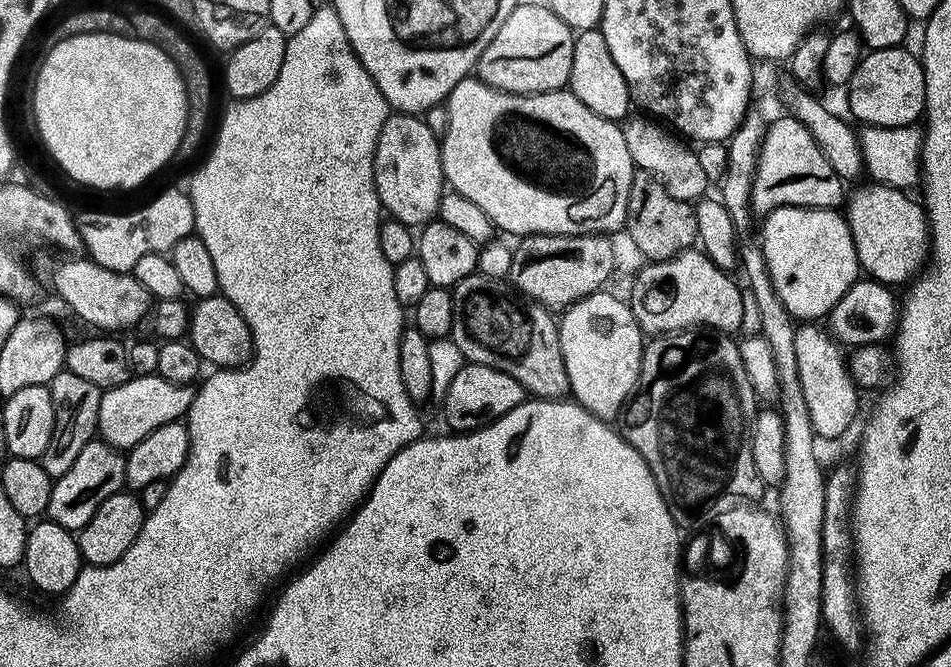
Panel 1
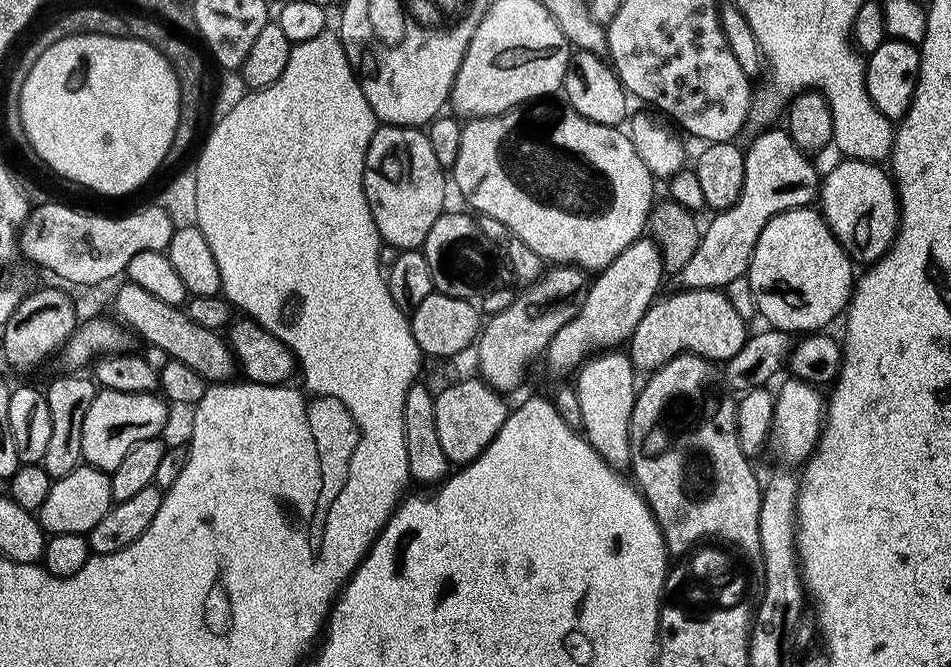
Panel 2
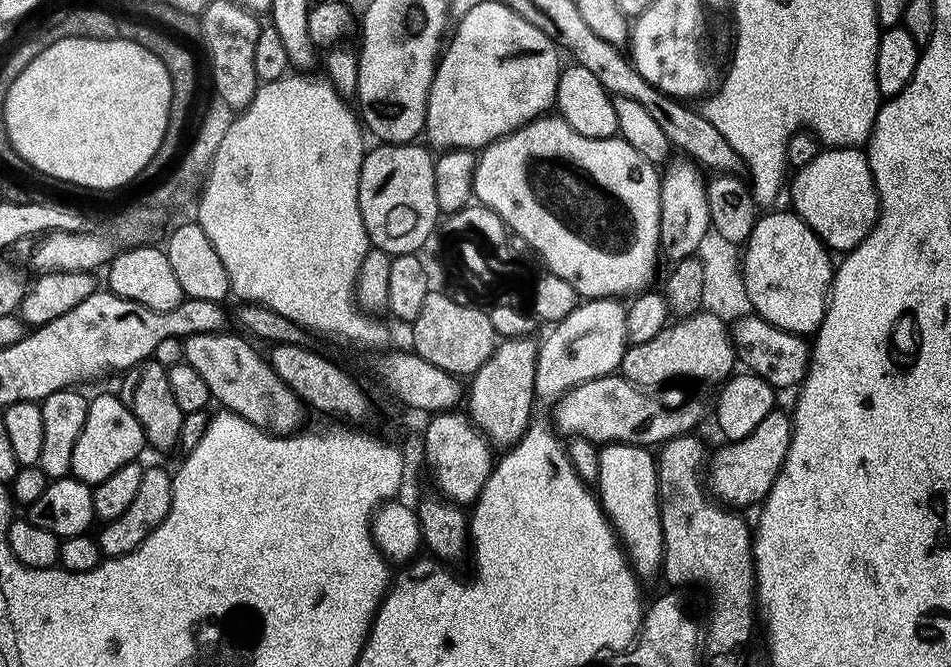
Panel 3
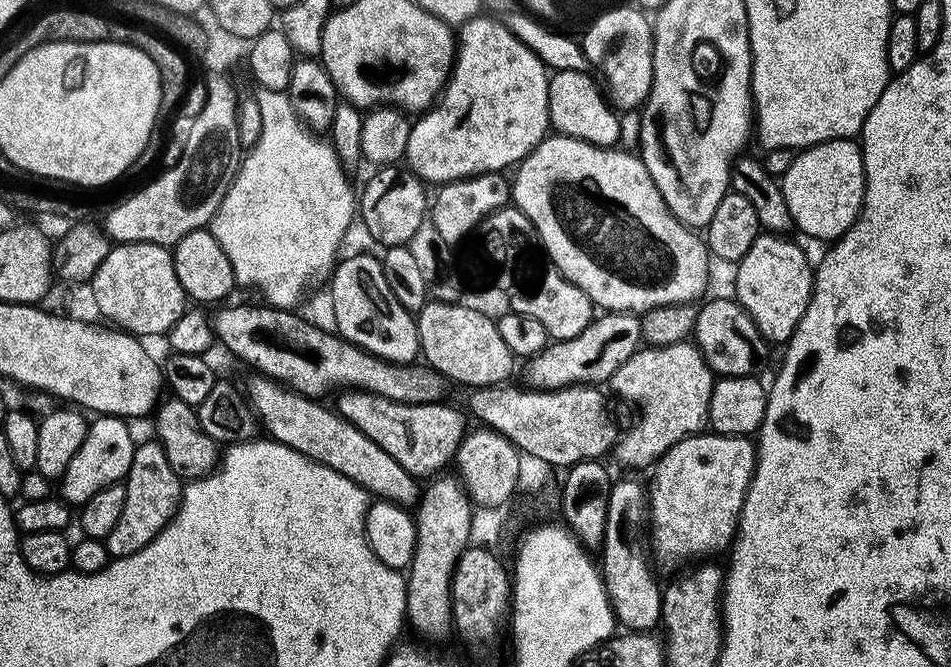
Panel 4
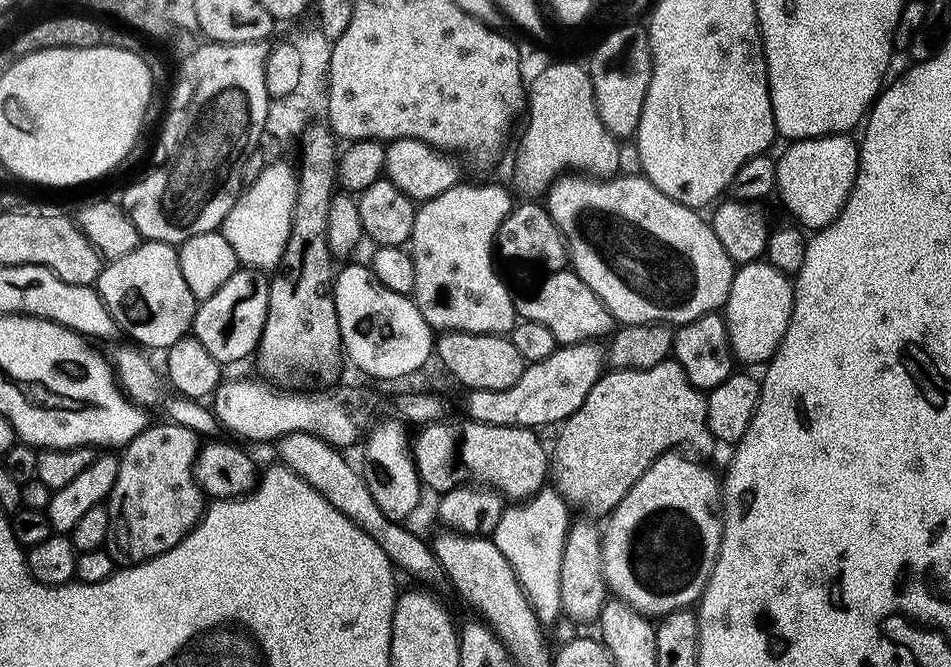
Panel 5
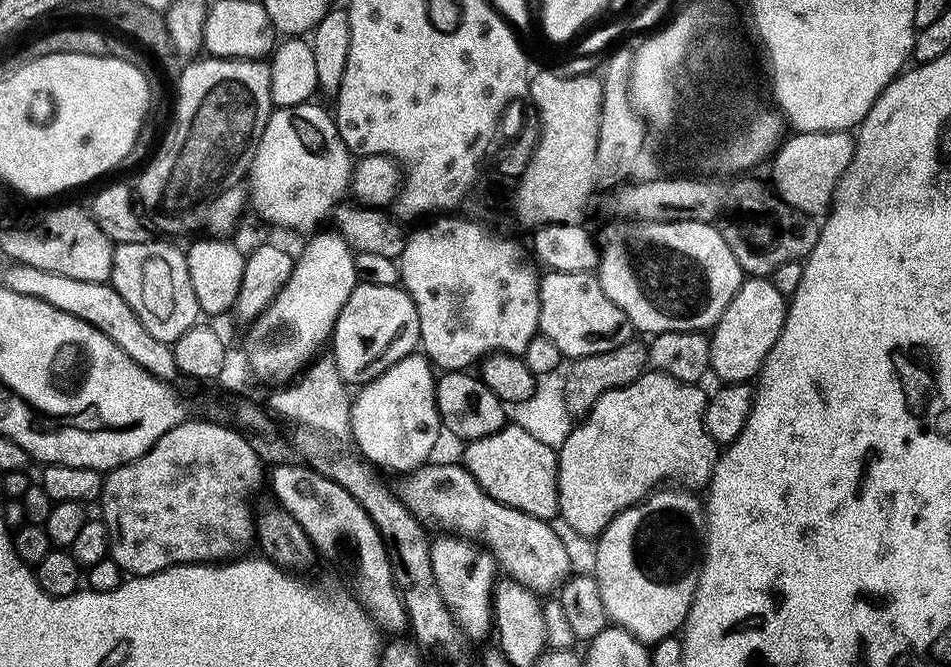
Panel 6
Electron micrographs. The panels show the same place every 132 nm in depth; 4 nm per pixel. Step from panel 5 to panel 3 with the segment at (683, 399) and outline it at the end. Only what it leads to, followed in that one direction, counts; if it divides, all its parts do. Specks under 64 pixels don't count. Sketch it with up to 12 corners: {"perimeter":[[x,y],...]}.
{"perimeter":[[701,310],[625,348],[634,384],[723,382],[737,364],[729,325]]}

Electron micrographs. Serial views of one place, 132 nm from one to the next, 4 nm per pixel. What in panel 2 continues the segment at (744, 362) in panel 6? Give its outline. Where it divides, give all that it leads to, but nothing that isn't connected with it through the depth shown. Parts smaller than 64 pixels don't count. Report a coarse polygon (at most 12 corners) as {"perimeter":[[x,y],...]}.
{"perimeter":[[815,207],[766,222],[746,273],[773,329],[847,309],[854,261]]}

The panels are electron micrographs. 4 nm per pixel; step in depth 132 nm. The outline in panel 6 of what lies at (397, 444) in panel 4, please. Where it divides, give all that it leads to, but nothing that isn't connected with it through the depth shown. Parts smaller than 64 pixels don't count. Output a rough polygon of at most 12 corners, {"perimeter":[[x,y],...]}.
{"perimeter":[[513,422],[467,441],[462,464],[490,498],[559,513],[557,449]]}

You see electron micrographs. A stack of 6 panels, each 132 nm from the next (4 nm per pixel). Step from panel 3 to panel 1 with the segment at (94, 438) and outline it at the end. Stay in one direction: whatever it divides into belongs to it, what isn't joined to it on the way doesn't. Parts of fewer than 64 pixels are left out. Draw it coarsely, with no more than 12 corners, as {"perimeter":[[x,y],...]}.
{"perimeter":[[133,375],[101,395],[99,439],[133,448],[183,421],[189,385]]}

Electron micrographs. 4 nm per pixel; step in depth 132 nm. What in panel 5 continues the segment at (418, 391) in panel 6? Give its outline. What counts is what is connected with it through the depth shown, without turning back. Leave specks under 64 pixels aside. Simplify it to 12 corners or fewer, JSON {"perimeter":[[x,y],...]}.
{"perimeter":[[388,418],[366,440],[364,477],[392,523],[422,493],[402,422]]}

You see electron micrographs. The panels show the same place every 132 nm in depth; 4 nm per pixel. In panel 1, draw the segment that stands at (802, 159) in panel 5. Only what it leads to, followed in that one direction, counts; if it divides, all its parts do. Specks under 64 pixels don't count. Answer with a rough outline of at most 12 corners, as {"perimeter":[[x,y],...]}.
{"perimeter":[[903,188],[851,189],[861,269],[907,285],[930,255],[928,214]]}

